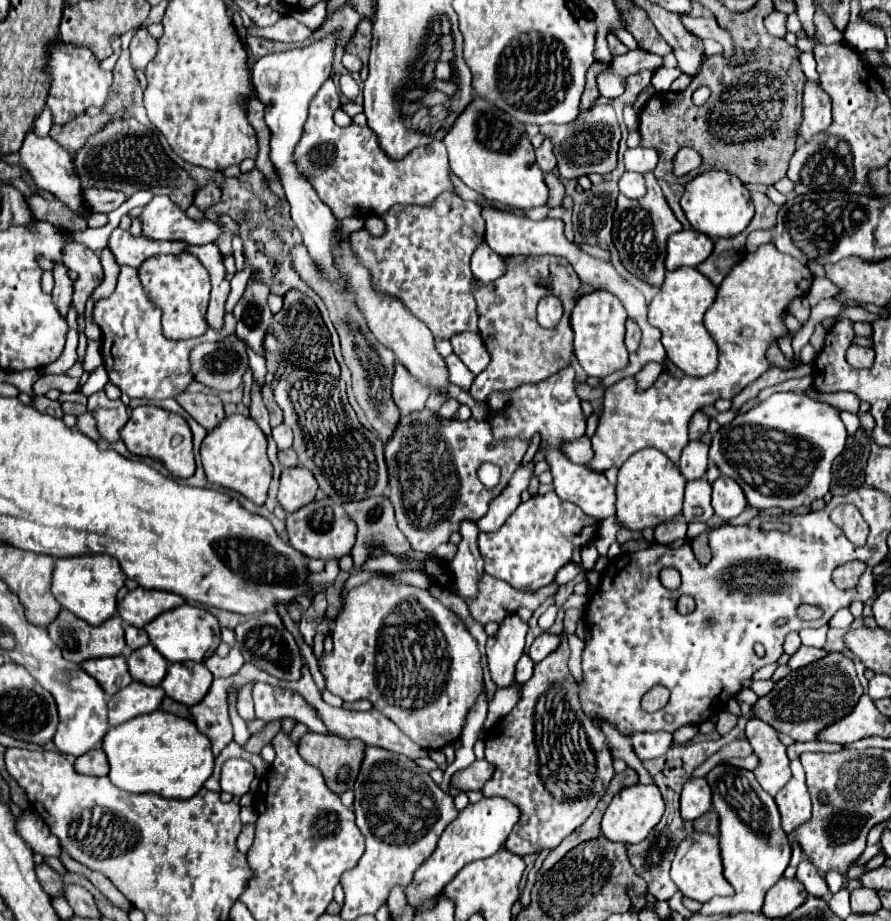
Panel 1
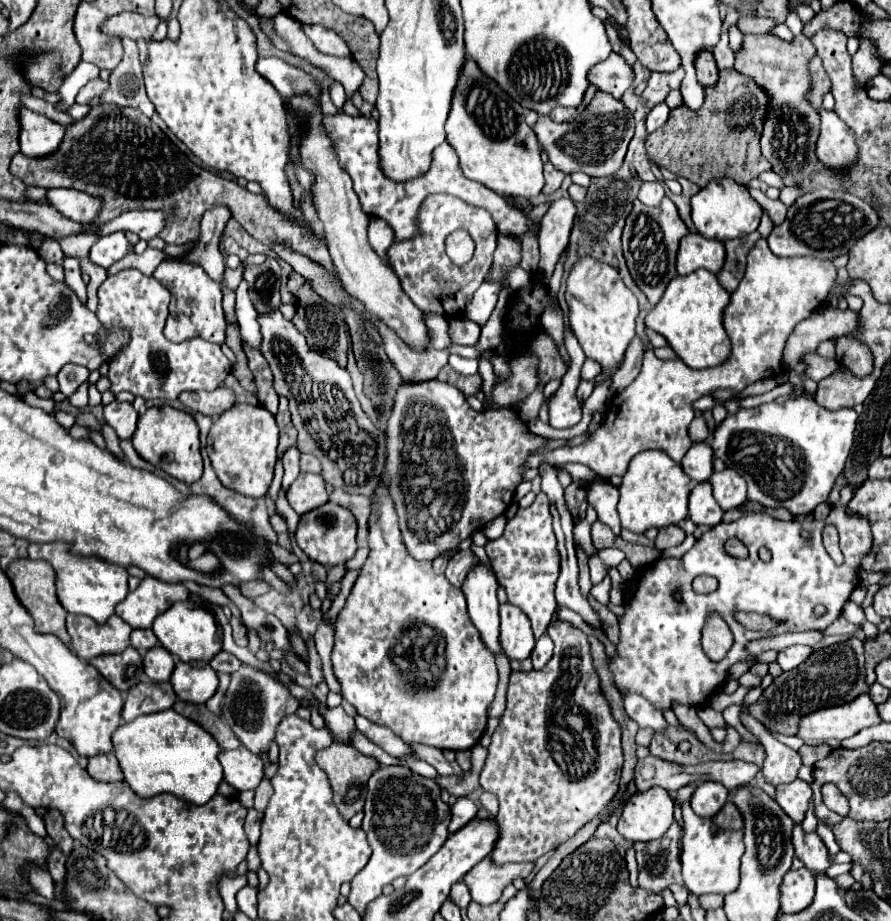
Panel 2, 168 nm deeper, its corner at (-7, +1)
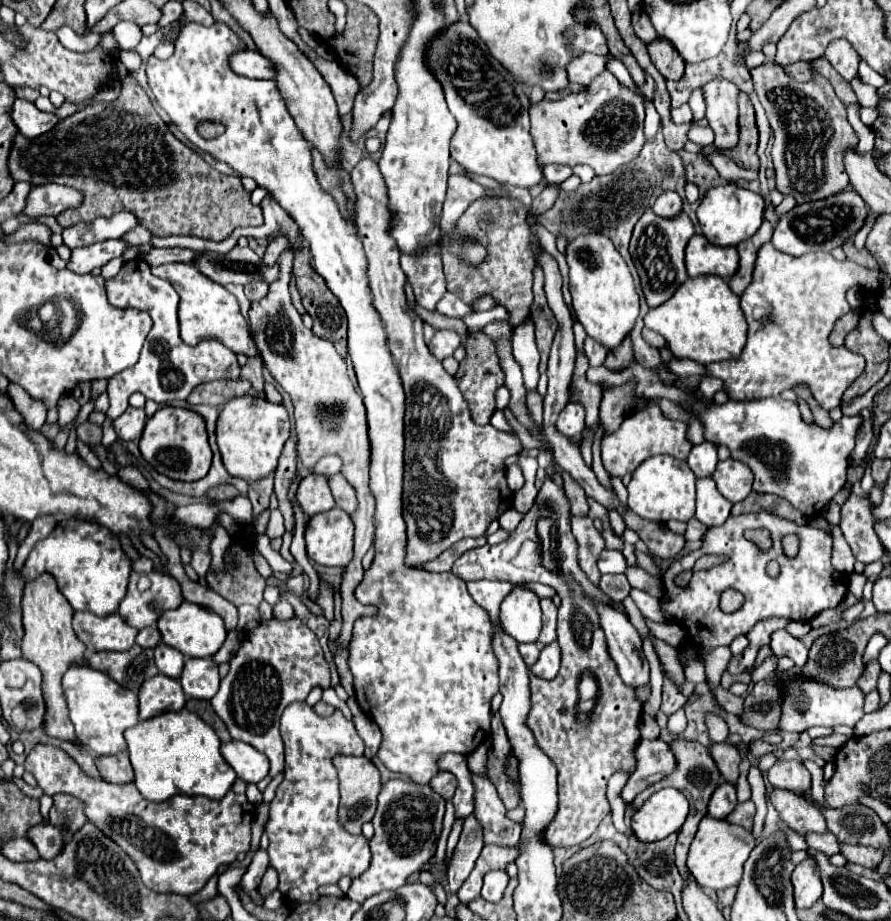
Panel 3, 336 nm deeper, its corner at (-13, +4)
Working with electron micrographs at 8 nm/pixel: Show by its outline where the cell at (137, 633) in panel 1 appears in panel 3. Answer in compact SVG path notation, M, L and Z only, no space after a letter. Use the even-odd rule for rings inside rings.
M152 625L152 627L144 627L142 631L138 631L136 643L140 647L144 647L144 649L154 649L160 643L160 631L158 631L158 627Z

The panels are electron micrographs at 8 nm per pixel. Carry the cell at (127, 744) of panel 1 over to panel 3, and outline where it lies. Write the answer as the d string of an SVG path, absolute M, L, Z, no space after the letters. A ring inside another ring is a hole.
M188 709L162 713L154 719L140 721L124 731L130 761L134 767L134 785L148 801L166 801L172 795L206 795L220 799L236 779L236 773L220 755L220 739L214 729Z

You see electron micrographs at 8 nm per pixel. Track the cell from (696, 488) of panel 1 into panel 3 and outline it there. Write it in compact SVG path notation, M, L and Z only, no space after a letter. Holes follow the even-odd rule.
M712 477L698 479L696 483L696 519L708 527L722 525L730 515L732 503L726 501L718 489Z

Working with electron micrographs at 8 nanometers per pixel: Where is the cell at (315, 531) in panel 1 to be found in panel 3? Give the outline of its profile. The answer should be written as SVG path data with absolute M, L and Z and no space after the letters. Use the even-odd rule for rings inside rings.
M338 507L310 517L306 525L308 557L324 567L344 567L352 559L354 523Z

